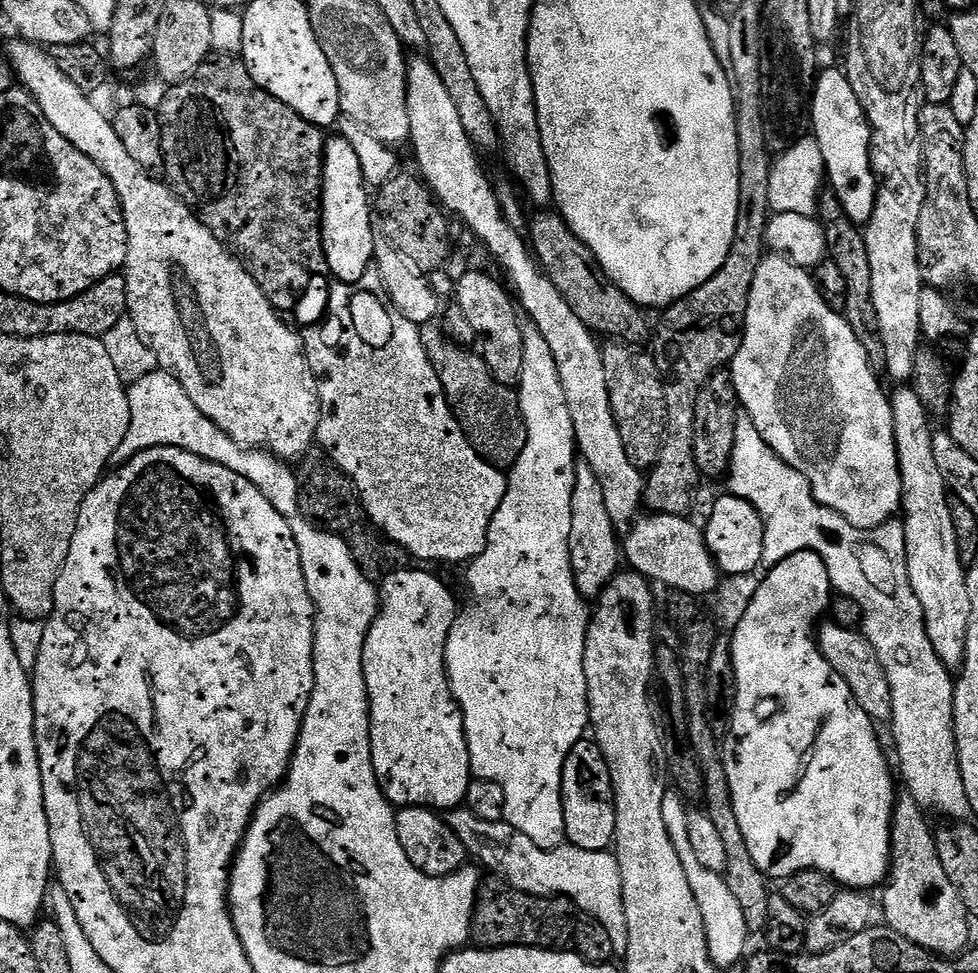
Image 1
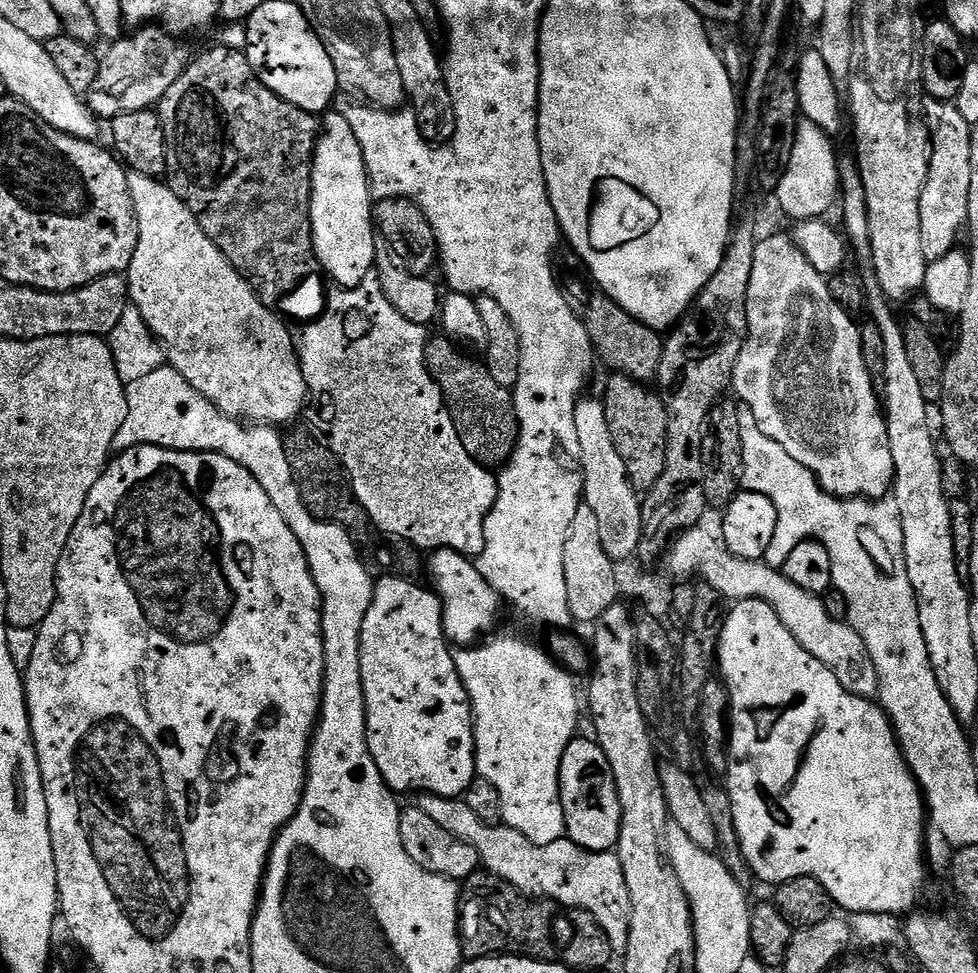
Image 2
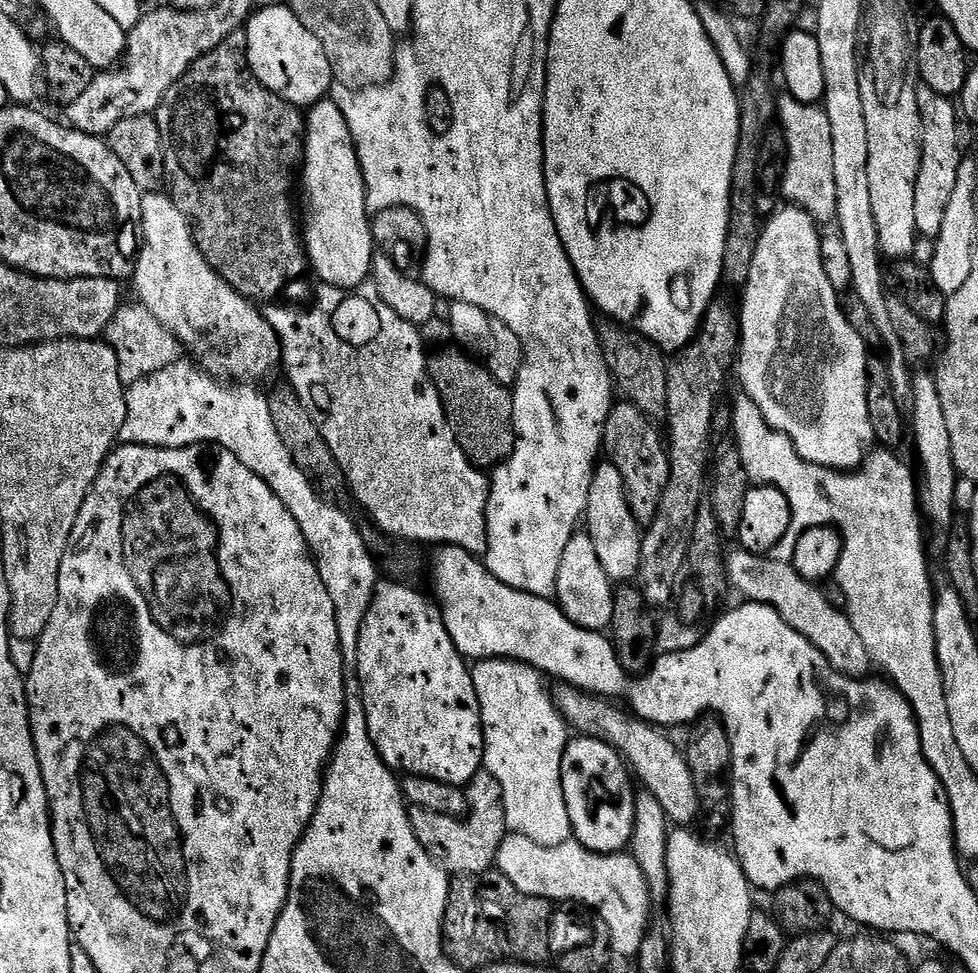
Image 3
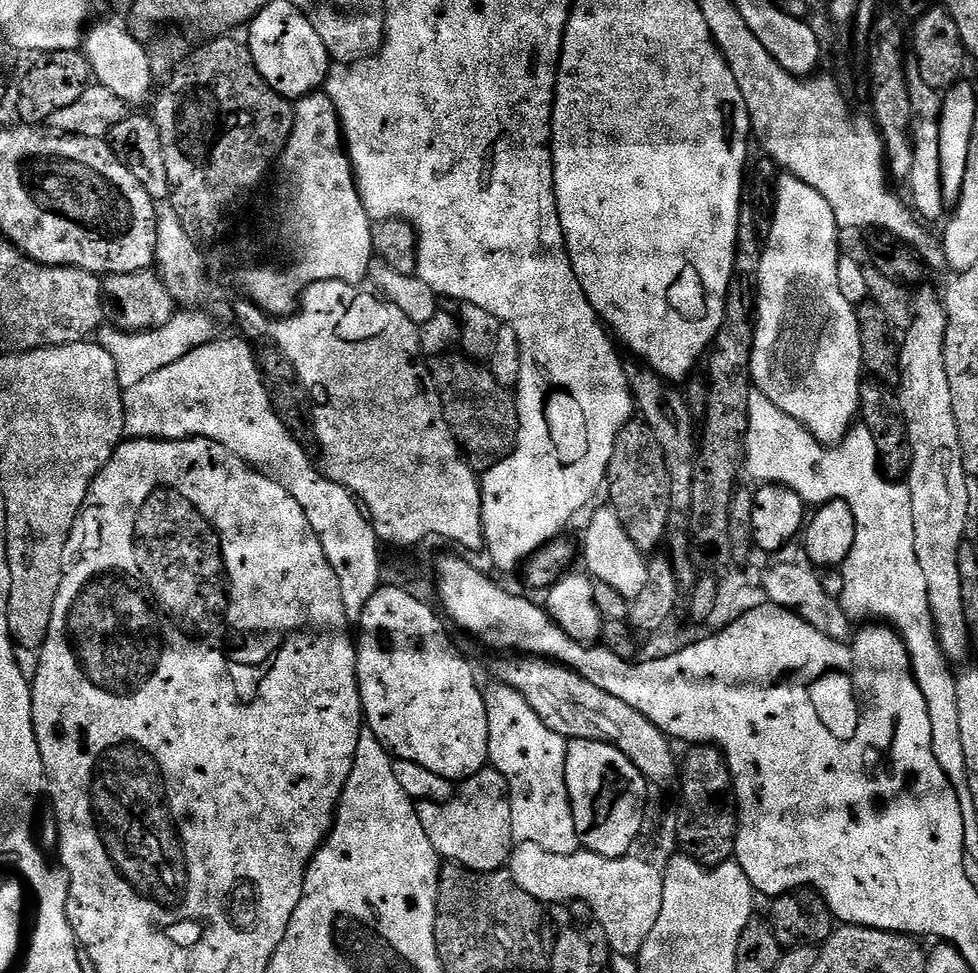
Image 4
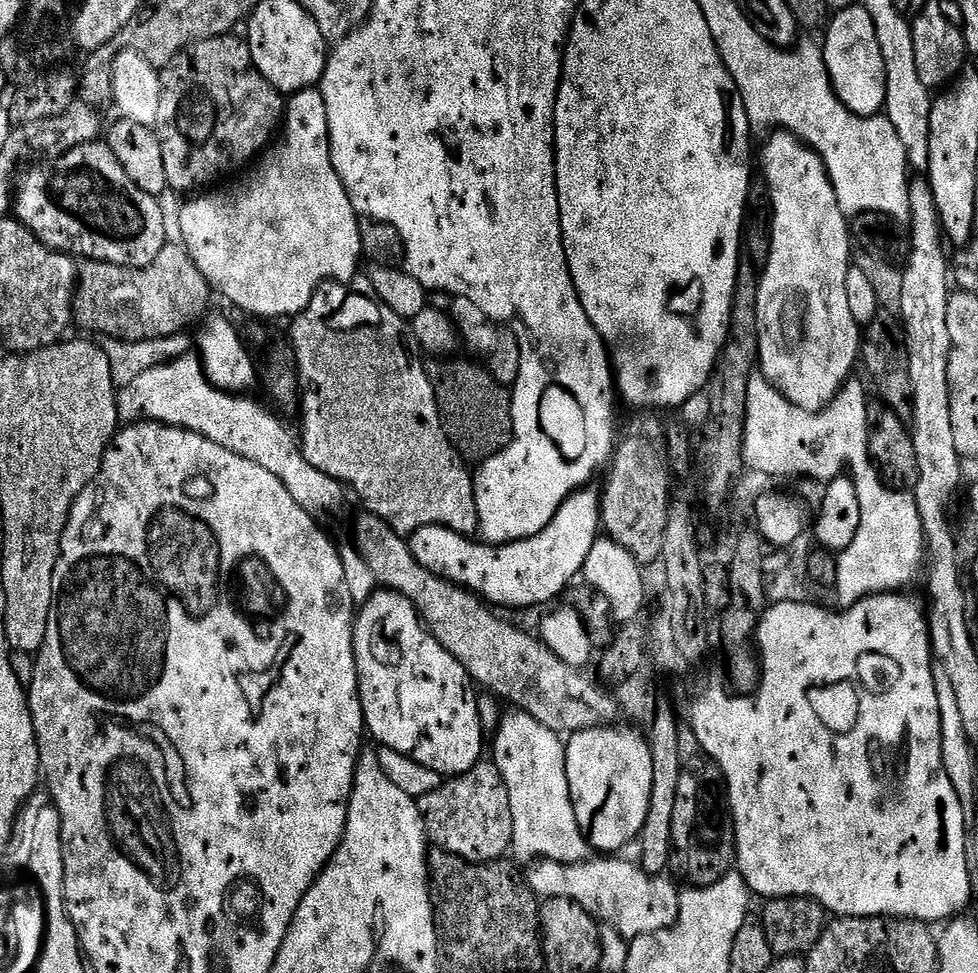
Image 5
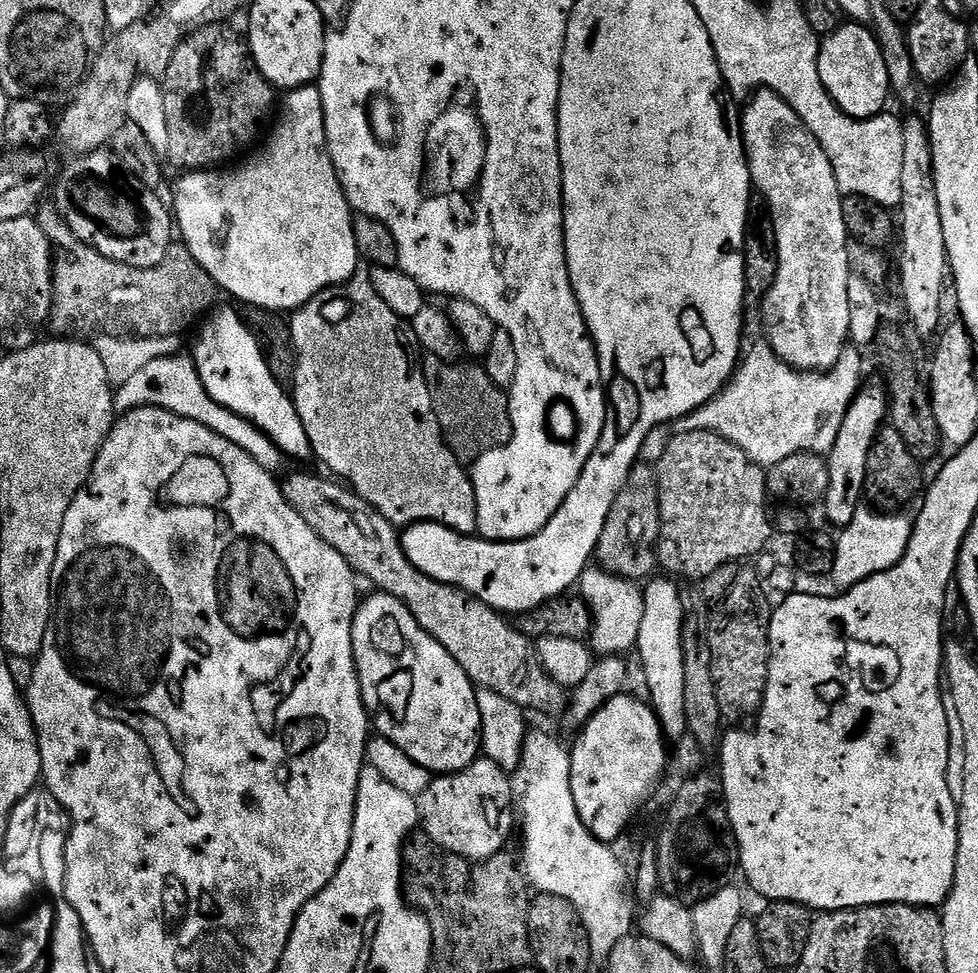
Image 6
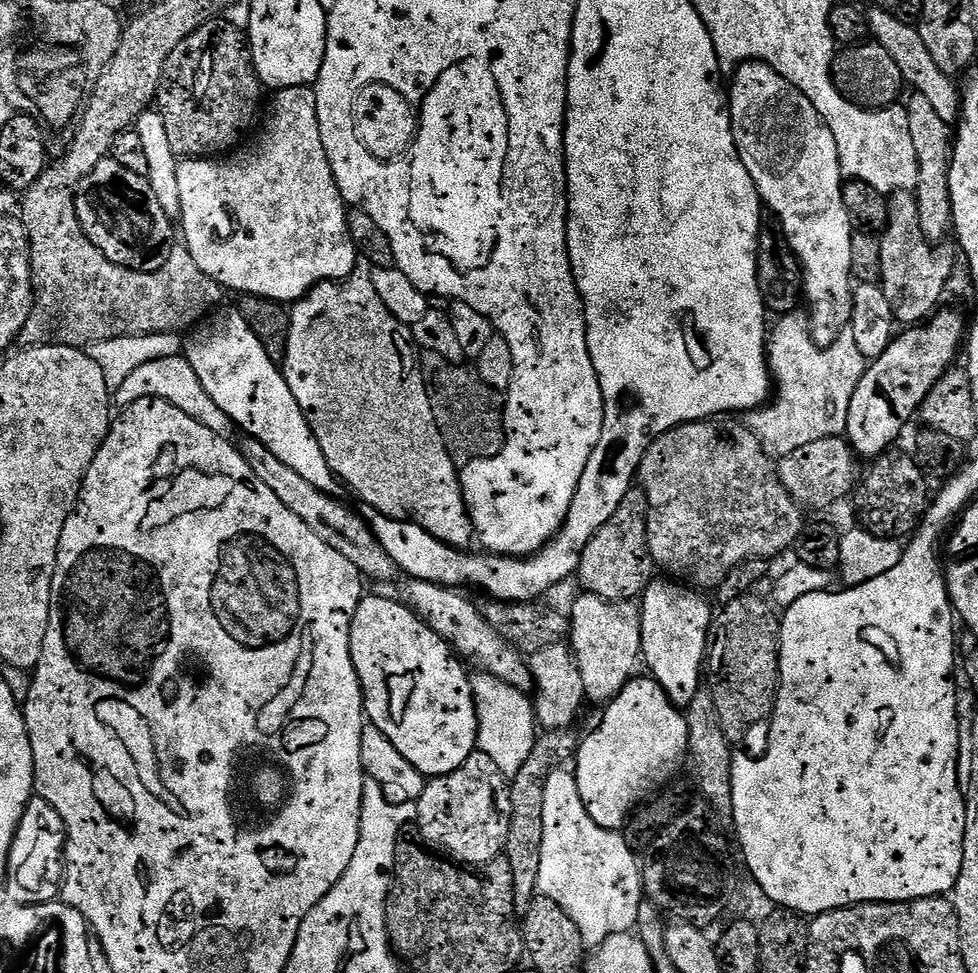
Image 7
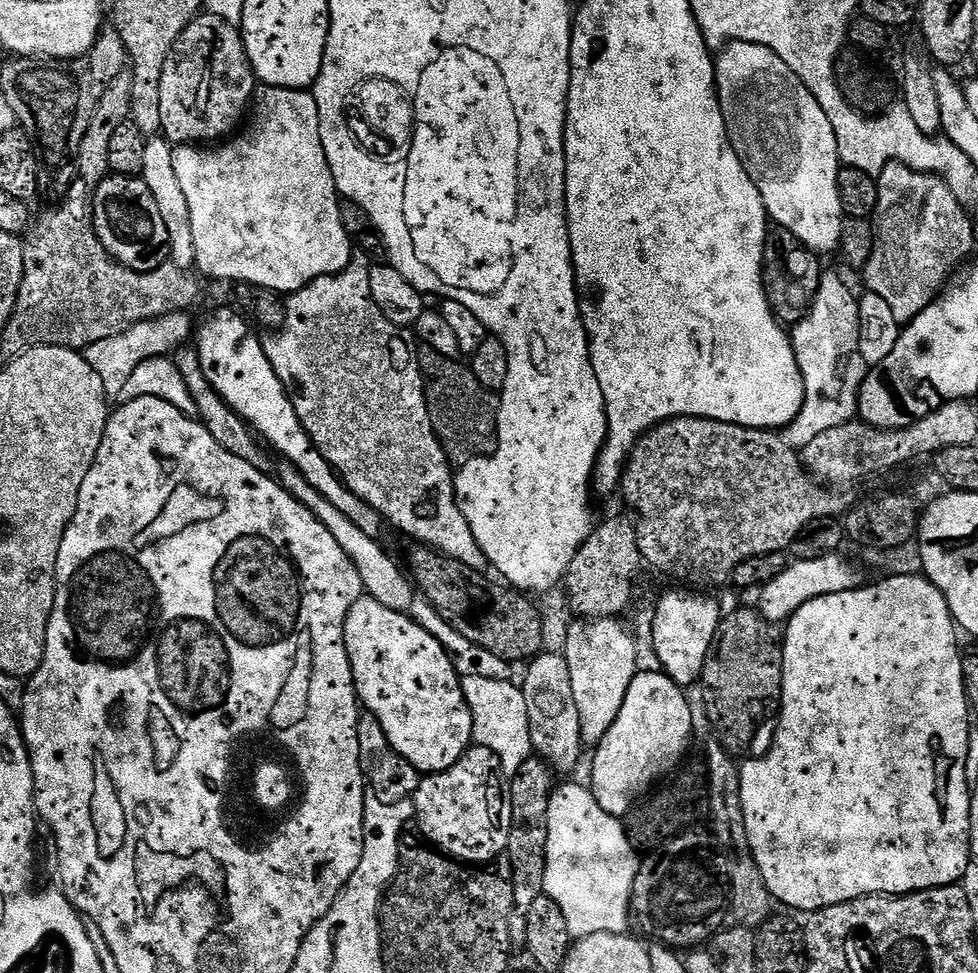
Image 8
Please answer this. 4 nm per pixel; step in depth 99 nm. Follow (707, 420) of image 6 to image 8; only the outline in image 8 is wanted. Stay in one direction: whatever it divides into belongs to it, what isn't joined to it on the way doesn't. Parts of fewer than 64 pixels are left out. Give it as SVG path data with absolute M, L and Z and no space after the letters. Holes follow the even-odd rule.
M825 271L808 313L790 328L792 349L804 379L802 410L786 429L786 439L791 448L802 450L810 446L812 436L857 419L860 387L870 367L858 350L859 325L860 301L857 293L848 289L847 282L838 273Z

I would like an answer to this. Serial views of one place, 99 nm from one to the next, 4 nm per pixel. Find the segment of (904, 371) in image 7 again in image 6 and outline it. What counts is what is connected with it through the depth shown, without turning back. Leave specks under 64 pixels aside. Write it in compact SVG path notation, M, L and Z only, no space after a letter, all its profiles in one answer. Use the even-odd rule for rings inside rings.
M865 383L852 400L850 410L846 410L846 418L842 422L842 430L838 430L838 438L832 451L827 453L828 473L830 482L822 501L822 508L828 511L828 520L836 530L843 530L854 522L854 518L862 511L860 499L865 499L868 463L872 457L872 447L886 420L889 411L889 395L883 383Z

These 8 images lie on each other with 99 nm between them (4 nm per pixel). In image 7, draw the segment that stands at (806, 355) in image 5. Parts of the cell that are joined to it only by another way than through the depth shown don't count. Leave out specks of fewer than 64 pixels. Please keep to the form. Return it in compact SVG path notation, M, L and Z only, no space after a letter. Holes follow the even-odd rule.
M747 60L738 65L736 71L731 73L727 94L738 158L742 166L746 166L746 174L754 178L754 186L760 191L760 199L767 211L769 208L777 216L775 219L788 240L788 247L800 262L802 296L810 313L812 337L819 348L828 348L851 325L854 291L850 266L850 242L854 229L842 202L846 177L840 171L838 142L834 142L830 126L824 124L810 98L806 98L806 94L802 94L789 80L782 78L778 70L760 60Z

